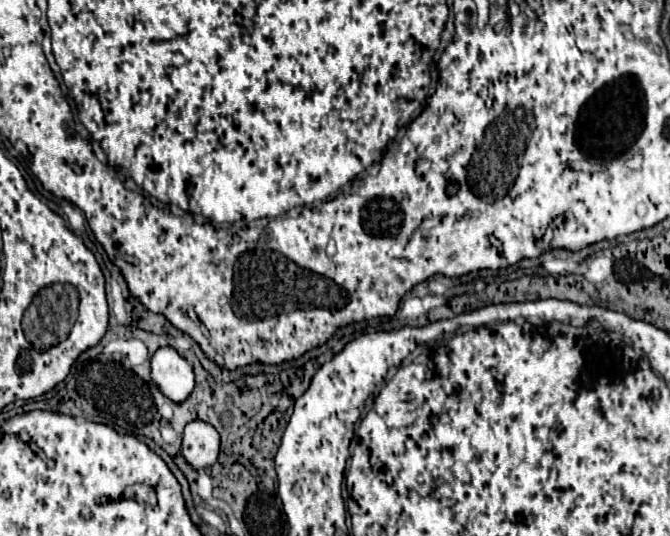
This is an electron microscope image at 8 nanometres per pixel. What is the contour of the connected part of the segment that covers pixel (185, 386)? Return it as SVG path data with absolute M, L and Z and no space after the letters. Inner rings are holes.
M159 347L151 357L151 377L165 397L181 403L195 385L193 367L173 347Z

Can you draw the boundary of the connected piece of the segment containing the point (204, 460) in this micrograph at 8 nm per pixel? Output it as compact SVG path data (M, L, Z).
M191 421L183 431L183 457L195 467L203 469L217 461L219 455L219 433L205 421Z

